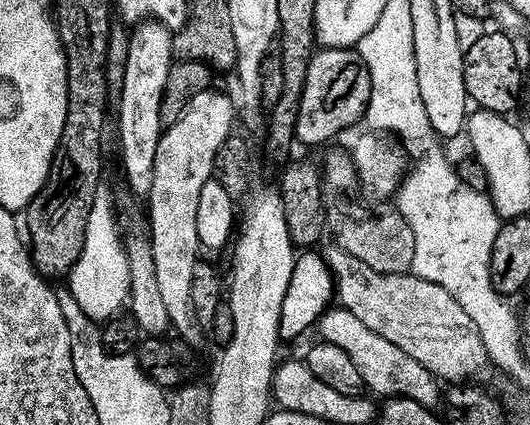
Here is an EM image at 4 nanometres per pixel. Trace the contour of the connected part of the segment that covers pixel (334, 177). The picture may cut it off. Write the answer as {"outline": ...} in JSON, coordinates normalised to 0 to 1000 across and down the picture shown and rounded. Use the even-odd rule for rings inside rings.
{"outline":[[[625,355],[611,374],[606,374],[604,412],[608,416],[608,478],[615,496],[615,541],[626,553],[626,569],[651,593],[674,605],[677,614],[689,619],[706,638],[719,638],[725,647],[757,647],[775,638],[779,614],[781,579],[785,560],[779,558],[779,544],[762,520],[758,506],[747,494],[726,496],[709,513],[681,511],[677,494],[670,492],[666,454],[675,452],[675,421],[672,416],[670,388],[653,355]]]}

